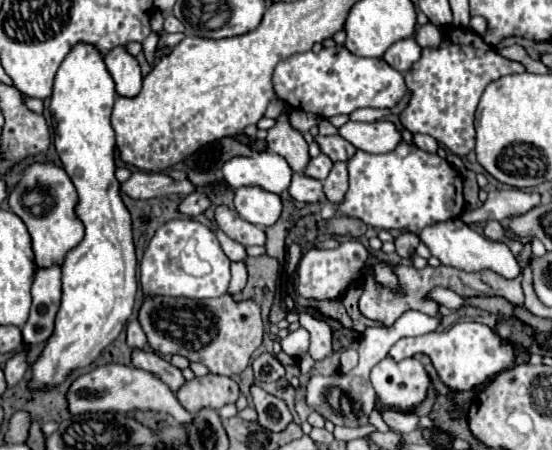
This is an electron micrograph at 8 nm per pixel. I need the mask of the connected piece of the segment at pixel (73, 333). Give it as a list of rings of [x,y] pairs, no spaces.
[[[77,44],[67,54],[55,76],[49,106],[55,122],[53,144],[77,190],[79,202],[75,206],[75,214],[85,226],[85,236],[67,252],[61,264],[61,306],[55,316],[53,334],[45,342],[39,358],[31,364],[31,380],[27,384],[31,390],[43,388],[43,382],[49,382],[49,386],[59,386],[75,368],[85,368],[95,362],[99,354],[119,336],[133,312],[137,292],[137,260],[131,214],[121,200],[121,184],[115,178],[115,130],[109,116],[117,94],[135,98],[139,90],[139,64],[125,52],[123,46],[113,48],[103,62],[101,54],[93,46]]]

